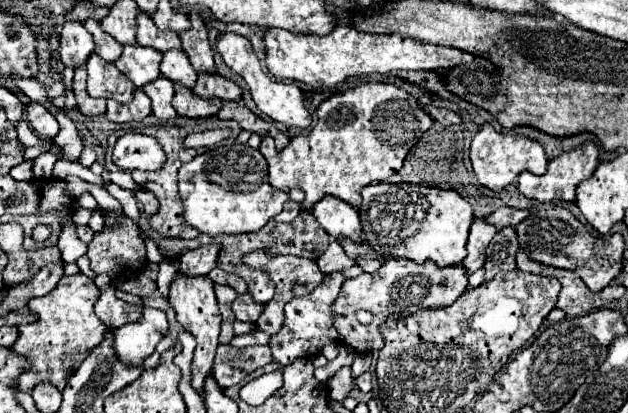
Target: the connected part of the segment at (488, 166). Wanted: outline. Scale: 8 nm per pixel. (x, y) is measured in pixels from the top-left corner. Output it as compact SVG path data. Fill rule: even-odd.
M484 124L474 140L472 140L472 146L470 146L470 162L472 162L472 168L474 168L474 174L478 178L478 182L494 192L500 192L502 188L506 188L508 184L512 184L516 180L516 176L524 170L536 174L536 176L542 176L546 174L546 164L548 164L548 158L544 154L544 148L526 138L526 136L516 136L516 134L500 134L496 132L490 124Z

